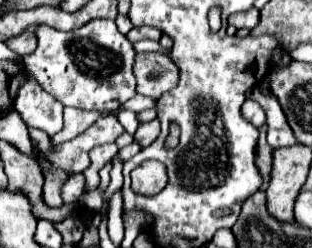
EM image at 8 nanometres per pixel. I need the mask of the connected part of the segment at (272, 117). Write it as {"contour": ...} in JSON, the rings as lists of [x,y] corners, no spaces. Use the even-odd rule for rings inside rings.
{"contour":[[[258,88],[248,90],[248,98],[256,100],[266,110],[266,116],[268,116],[268,144],[272,148],[296,144],[294,132],[288,126],[286,116],[284,116],[284,112],[282,112],[282,108],[280,108],[280,104],[278,104],[276,98],[268,98],[268,96],[260,94]]]}

